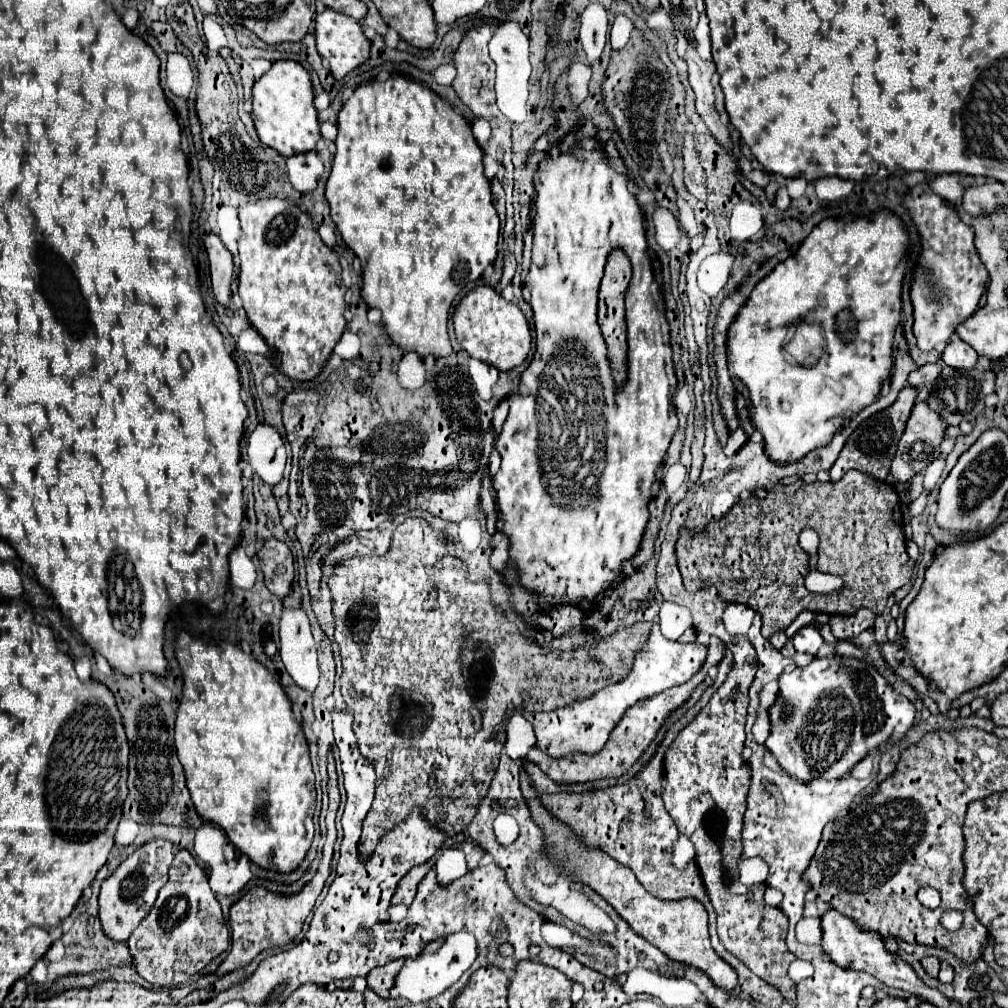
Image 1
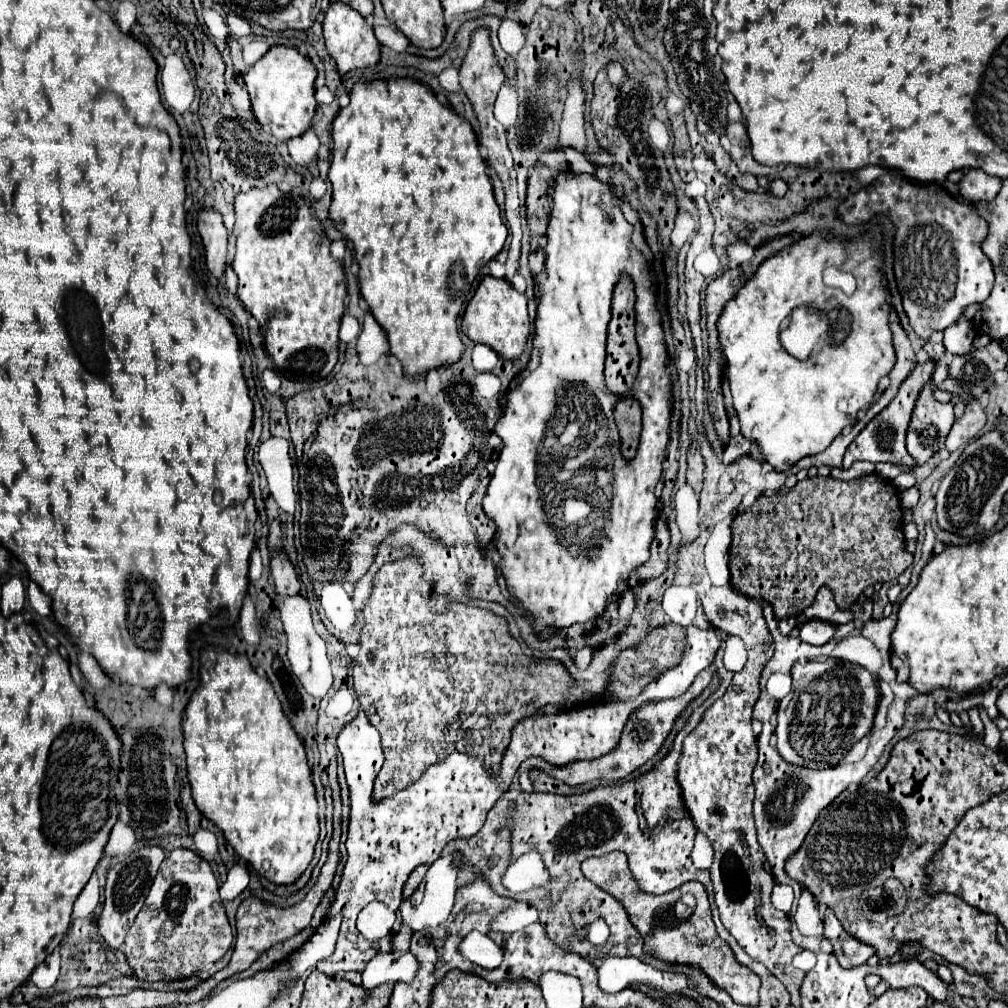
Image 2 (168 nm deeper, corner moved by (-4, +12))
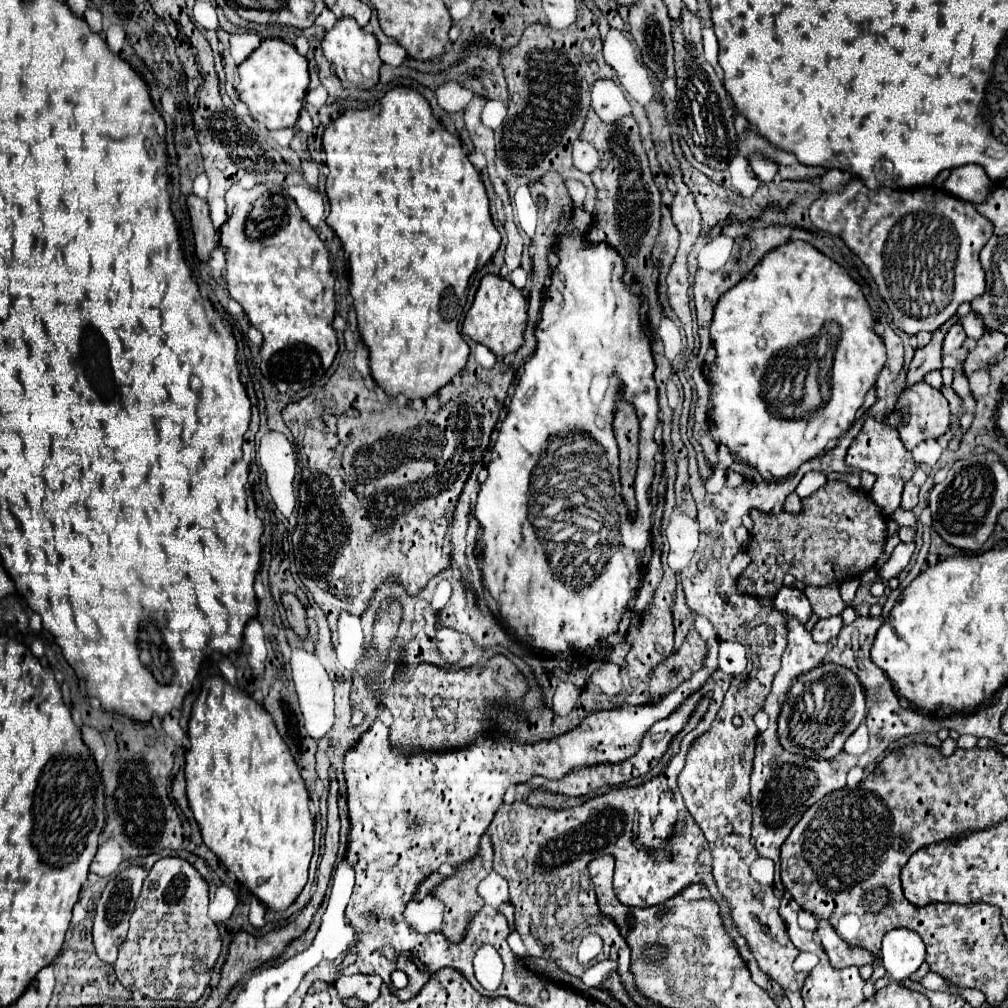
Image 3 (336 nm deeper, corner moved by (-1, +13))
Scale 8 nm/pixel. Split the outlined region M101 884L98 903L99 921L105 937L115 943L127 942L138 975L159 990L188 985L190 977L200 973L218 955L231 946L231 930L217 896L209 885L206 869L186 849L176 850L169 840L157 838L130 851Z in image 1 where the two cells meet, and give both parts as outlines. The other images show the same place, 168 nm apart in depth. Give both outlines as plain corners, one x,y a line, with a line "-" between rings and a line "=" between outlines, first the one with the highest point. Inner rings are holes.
157,838
139,849
130,851
132,855
128,855
116,867
116,871
113,867
109,877
101,884
97,899
99,921
105,937
115,943
128,941
132,931
155,905
161,886
168,882
169,867
176,852
176,848
169,840
=
186,849
177,850
169,867
168,882
161,886
155,905
145,914
127,941
129,953
136,963
138,975
159,990
173,990
188,985
190,977
200,973
218,955
227,952
231,946
231,930
225,920
217,896
209,885
206,869

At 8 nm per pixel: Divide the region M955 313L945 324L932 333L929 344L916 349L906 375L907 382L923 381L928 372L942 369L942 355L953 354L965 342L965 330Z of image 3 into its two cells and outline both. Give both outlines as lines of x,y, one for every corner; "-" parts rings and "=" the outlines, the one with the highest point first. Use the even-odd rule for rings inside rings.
955,313
952,318
949,318
945,324
932,333
932,338
927,346
916,349
905,378
907,382
923,381
923,377
928,372
942,369
942,346
945,335
951,326
959,321
959,316
=
960,322
953,324
948,330
947,335
945,335
942,346
942,355
953,354
953,352
959,350
959,348
963,346
966,340
965,338
967,338
965,334
965,330

